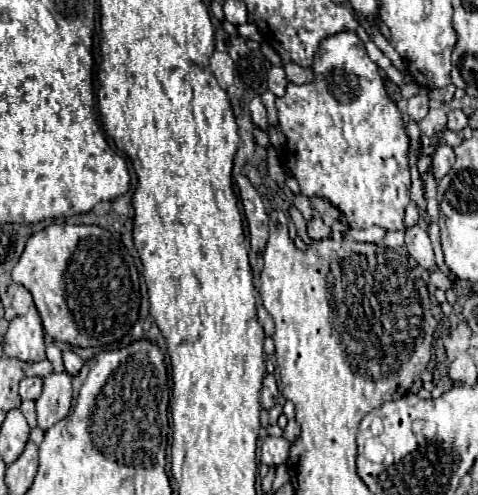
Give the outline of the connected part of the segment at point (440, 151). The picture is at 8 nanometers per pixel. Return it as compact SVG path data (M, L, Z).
M446 143L438 145L438 149L434 153L434 163L432 163L432 171L434 171L436 181L440 181L450 171L452 165L454 165L454 149Z

